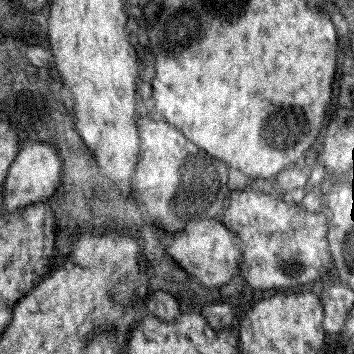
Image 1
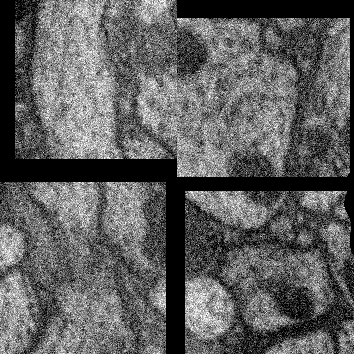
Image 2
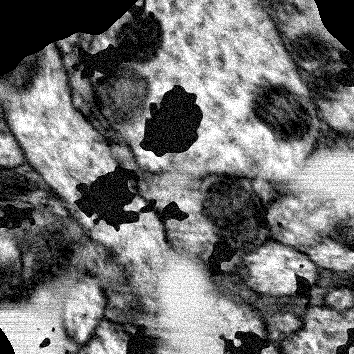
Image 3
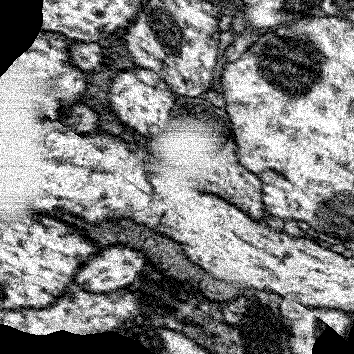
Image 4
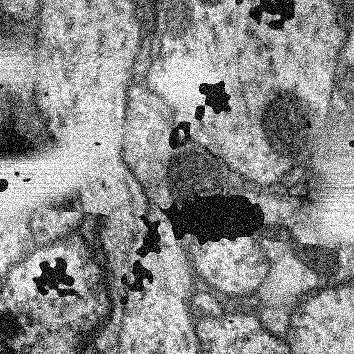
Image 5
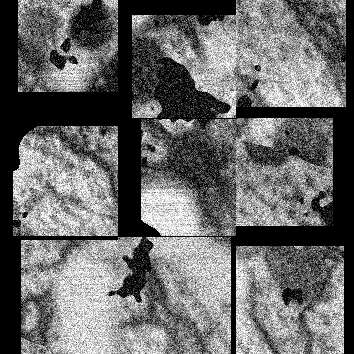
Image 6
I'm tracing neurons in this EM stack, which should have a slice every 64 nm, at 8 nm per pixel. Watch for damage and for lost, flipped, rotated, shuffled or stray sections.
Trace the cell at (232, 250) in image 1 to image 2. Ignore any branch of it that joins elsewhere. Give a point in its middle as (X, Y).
(202, 305)

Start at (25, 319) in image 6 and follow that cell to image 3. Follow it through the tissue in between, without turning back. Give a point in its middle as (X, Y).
(279, 326)

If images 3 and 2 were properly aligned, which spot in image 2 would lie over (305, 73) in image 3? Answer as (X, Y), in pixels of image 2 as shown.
(293, 157)

